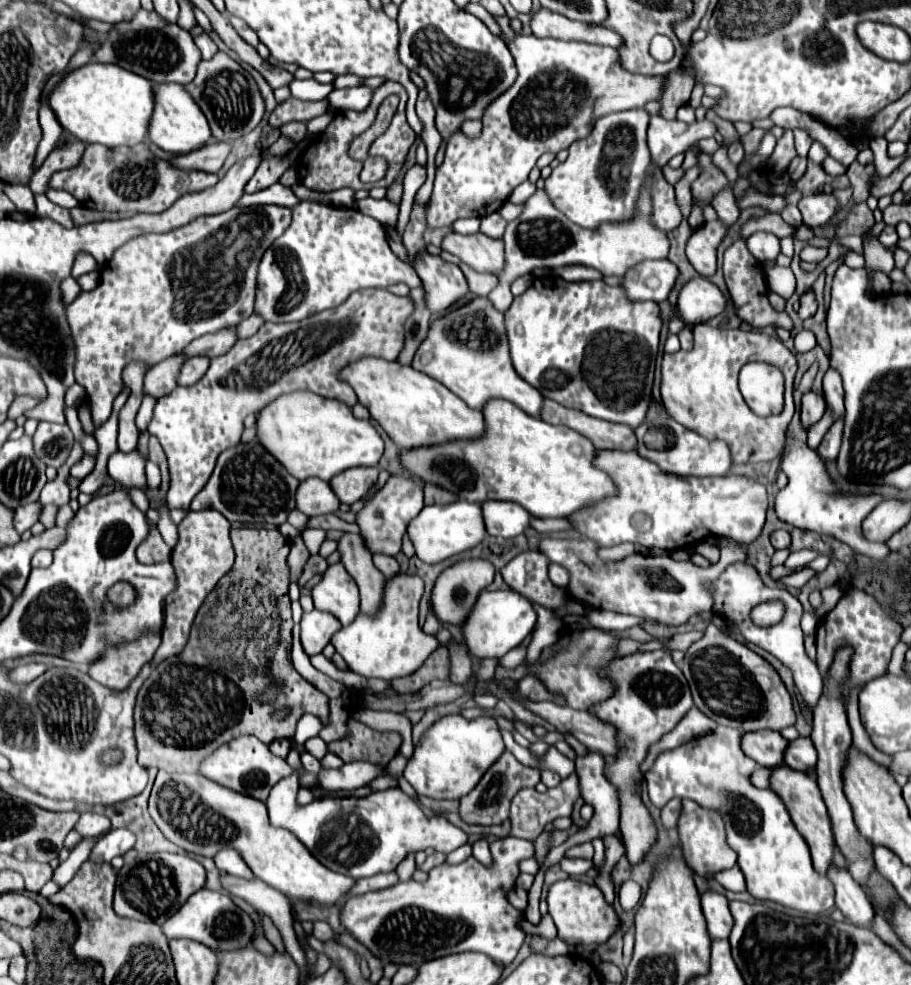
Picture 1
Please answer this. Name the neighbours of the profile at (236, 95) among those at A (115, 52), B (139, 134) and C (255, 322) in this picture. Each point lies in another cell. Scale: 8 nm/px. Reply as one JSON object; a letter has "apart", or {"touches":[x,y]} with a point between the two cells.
{"A":{"touches":[194,75]},"B":"apart","C":"apart"}

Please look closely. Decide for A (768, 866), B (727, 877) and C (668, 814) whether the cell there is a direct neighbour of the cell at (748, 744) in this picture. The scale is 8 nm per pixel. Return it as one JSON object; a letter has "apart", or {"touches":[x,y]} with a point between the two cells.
{"A":{"touches":[744,751]},"B":"apart","C":"apart"}

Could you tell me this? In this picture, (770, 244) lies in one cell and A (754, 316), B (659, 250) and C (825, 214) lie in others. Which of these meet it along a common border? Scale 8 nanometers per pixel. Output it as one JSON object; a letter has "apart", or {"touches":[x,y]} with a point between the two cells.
{"A":{"touches":[752,253]},"B":"apart","C":"apart"}

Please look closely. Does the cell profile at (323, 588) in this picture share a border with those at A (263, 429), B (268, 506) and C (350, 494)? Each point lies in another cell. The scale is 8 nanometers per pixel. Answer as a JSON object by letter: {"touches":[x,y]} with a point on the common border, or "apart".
{"A":"apart","B":"apart","C":"apart"}

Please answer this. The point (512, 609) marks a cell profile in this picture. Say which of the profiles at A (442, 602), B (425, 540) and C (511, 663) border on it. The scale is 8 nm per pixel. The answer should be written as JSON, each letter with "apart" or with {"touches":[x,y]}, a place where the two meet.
{"A":{"touches":[472,608]},"B":"apart","C":{"touches":[508,651]}}

